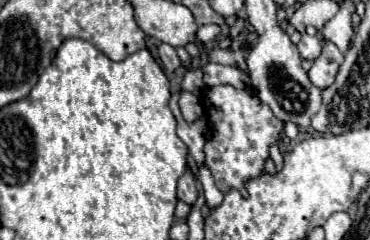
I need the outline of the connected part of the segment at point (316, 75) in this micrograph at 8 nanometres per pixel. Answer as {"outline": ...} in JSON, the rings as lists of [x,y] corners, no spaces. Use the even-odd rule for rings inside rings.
{"outline":[[[322,39],[324,41],[324,51],[322,55],[314,61],[312,69],[308,71],[308,77],[310,81],[320,87],[320,89],[326,89],[334,83],[334,77],[336,77],[336,71],[344,59],[344,53],[330,41]]]}

